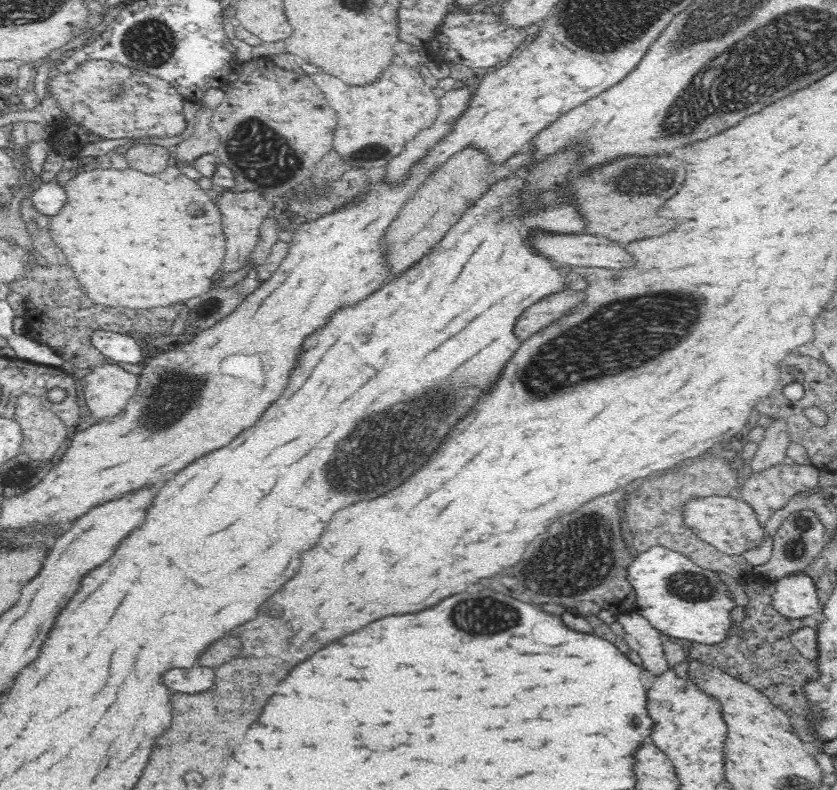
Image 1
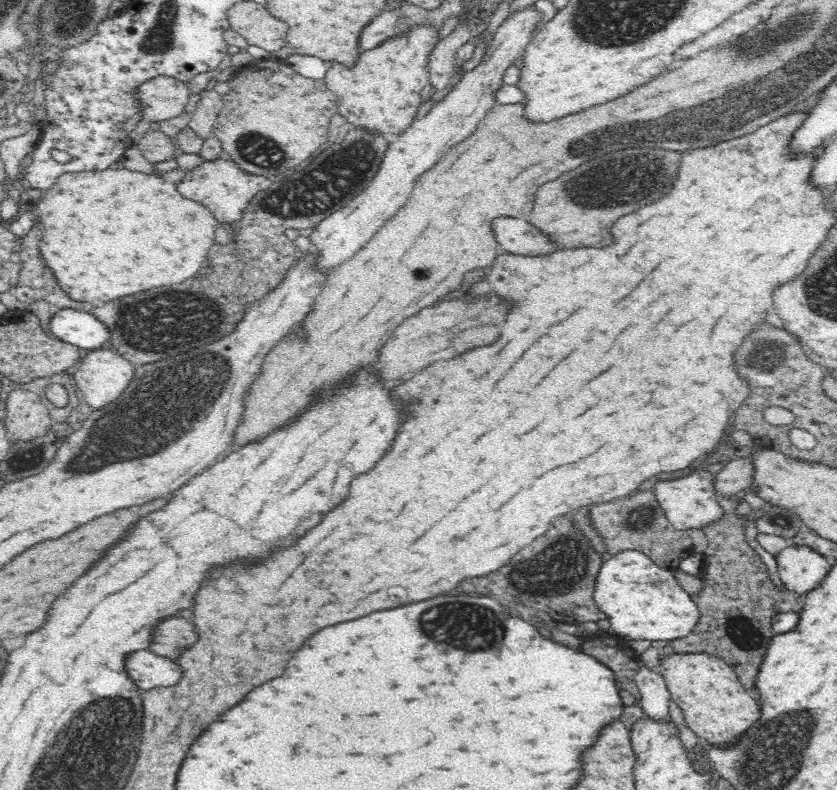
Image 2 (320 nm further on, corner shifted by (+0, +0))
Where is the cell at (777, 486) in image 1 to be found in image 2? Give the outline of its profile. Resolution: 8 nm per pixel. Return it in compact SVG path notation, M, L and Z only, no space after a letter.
M721 496L720 502L724 508L724 519L703 529L710 542L718 544L720 548L705 550L704 570L699 575L703 586L700 592L691 594L700 609L700 624L693 631L696 632L694 640L698 638L700 644L680 638L669 641L669 646L677 654L698 652L718 656L733 668L742 684L756 695L756 678L770 642L776 635L772 618L786 612L799 613L802 607L798 603L798 594L782 590L772 583L760 554L746 541L744 524L748 522L748 516L732 516L730 500Z

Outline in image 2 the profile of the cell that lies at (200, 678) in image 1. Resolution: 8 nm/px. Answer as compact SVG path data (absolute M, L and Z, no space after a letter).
M146 650L132 658L132 666L128 666L128 670L132 670L132 678L136 678L136 684L142 690L150 690L156 686L174 686L184 676L184 670L176 662Z

